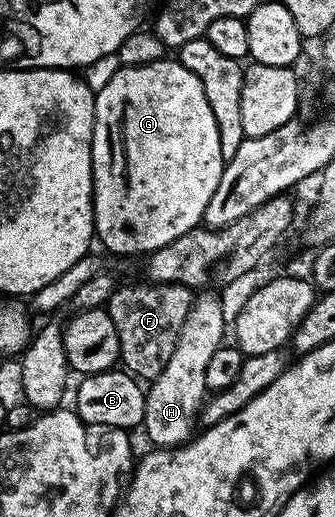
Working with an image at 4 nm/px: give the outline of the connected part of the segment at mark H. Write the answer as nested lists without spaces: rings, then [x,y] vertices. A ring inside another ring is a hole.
[[[204,291],[195,298],[190,315],[186,315],[186,323],[182,327],[182,335],[178,339],[178,347],[174,347],[174,355],[170,355],[170,363],[150,382],[144,399],[144,423],[142,432],[153,442],[153,446],[171,449],[185,445],[197,432],[198,418],[209,392],[206,383],[206,366],[214,351],[225,344],[224,337],[224,305],[217,294]]]

